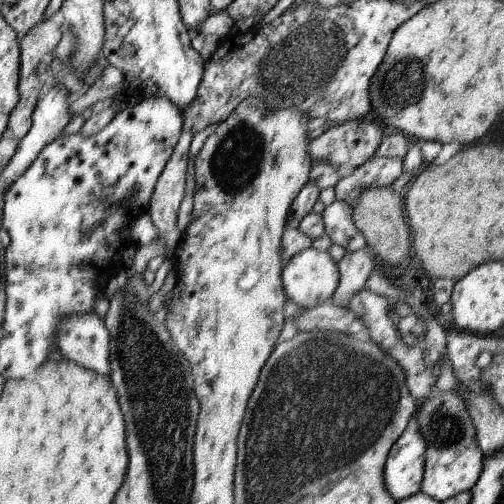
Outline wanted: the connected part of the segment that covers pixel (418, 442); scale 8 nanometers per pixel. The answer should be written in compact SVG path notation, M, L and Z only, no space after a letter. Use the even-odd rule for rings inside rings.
M410 419L410 426L402 433L396 441L388 455L388 462L384 468L384 478L386 478L386 488L394 496L396 502L408 498L421 490L421 482L424 474L424 452L426 452L426 440L420 434L420 427Z

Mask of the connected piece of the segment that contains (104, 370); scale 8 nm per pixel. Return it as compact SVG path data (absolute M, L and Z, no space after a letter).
M94 311L66 316L59 325L55 344L64 359L84 364L84 368L92 368L102 376L110 374L110 333Z

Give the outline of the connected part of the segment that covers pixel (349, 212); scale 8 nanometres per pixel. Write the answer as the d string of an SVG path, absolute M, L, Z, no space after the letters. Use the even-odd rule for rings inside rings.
M335 200L322 213L325 233L332 244L338 244L347 252L358 252L368 244L353 220L353 206Z

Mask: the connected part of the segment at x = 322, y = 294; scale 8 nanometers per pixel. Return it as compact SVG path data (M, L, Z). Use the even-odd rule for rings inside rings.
M310 247L295 254L290 262L284 263L282 279L287 300L292 300L302 308L311 309L333 298L339 288L339 265L330 257L328 251L320 252Z

